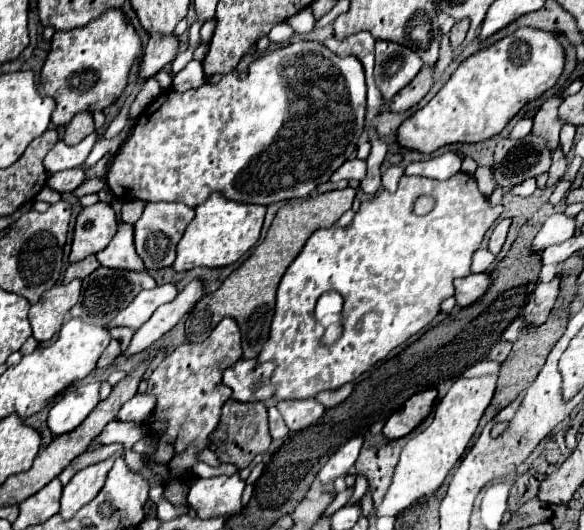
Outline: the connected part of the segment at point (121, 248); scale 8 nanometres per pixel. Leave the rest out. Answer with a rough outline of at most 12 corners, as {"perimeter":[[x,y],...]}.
{"perimeter":[[118,224],[98,262],[120,270],[146,270],[134,250],[134,226]]}

